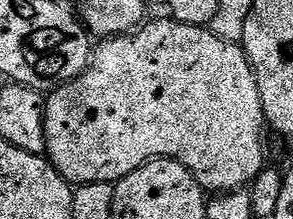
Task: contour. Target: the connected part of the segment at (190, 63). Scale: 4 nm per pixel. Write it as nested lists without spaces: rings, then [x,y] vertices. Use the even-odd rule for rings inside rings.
[[[163,16],[159,22],[147,21],[138,27],[136,32],[120,34],[116,38],[107,38],[102,46],[93,51],[90,64],[79,78],[73,78],[65,86],[59,86],[45,99],[46,112],[46,153],[45,157],[65,182],[75,187],[84,184],[100,184],[109,182],[116,184],[124,176],[136,172],[145,162],[153,162],[155,158],[171,158],[173,162],[184,164],[192,172],[192,176],[206,192],[238,192],[249,187],[264,169],[262,163],[262,126],[267,125],[266,113],[260,100],[260,88],[254,75],[254,69],[245,50],[236,42],[225,42],[220,36],[216,36],[206,26],[193,26],[192,24],[180,24]]]

